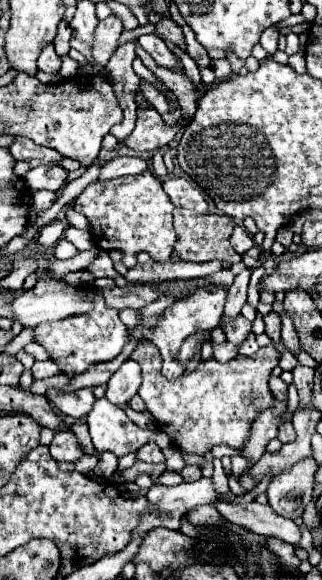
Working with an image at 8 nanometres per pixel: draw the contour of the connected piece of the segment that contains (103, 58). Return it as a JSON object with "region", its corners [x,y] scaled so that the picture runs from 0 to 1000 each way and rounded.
{"region":[[[339,28],[307,38],[295,52],[295,76],[289,76],[289,103],[314,114],[329,114],[339,97],[363,83],[363,69],[382,55],[382,38],[363,28]]]}

